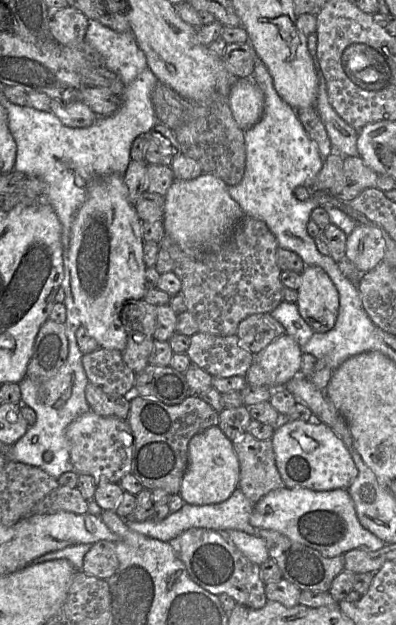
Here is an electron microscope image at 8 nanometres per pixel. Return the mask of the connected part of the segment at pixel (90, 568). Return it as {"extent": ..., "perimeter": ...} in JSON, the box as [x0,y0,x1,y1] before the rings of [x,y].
{"extent":[82,540,118,579],"perimeter":[[[100,540],[94,543],[85,554],[82,571],[100,579],[108,579],[118,568],[116,543]]]}

